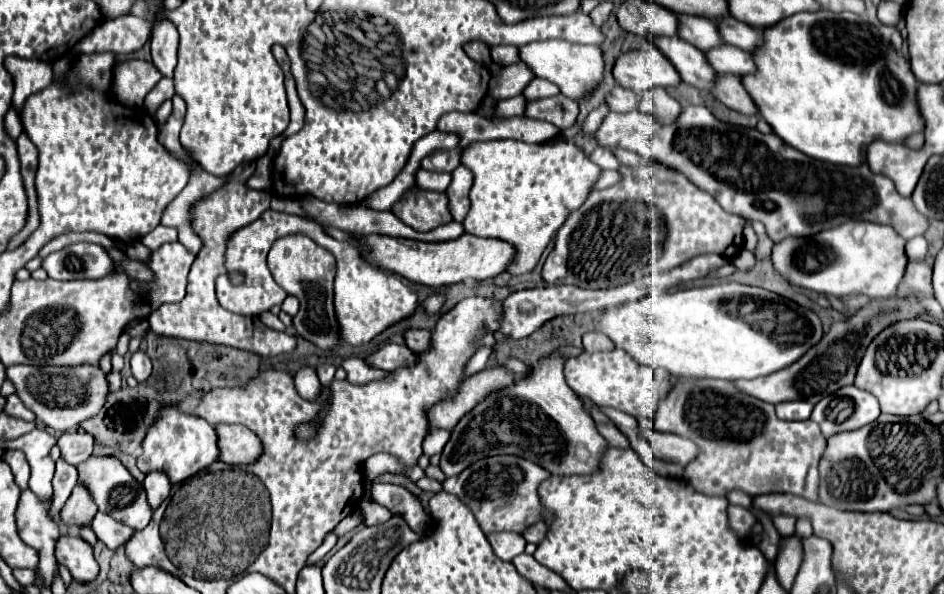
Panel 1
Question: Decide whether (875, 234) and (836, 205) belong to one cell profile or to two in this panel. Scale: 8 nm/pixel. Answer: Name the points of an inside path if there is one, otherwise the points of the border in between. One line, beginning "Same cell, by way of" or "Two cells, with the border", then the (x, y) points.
Two cells, with the border (792, 237), (814, 236), (816, 233), (835, 228), (835, 226), (840, 226), (845, 222), (860, 220), (892, 226), (897, 231), (897, 234), (906, 241)

